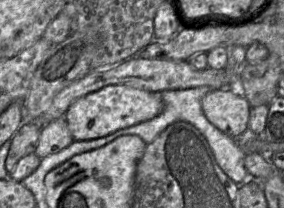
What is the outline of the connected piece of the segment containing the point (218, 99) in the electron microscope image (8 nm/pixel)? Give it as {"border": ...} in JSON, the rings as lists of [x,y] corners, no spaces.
{"border":[[[236,88],[209,91],[201,107],[209,122],[227,136],[239,138],[248,129],[252,107]]]}

